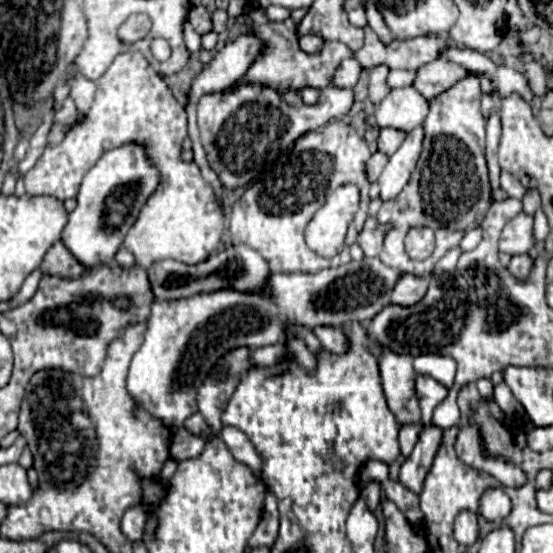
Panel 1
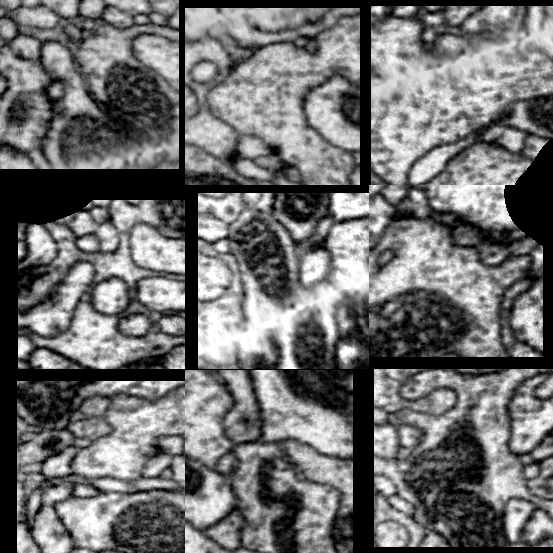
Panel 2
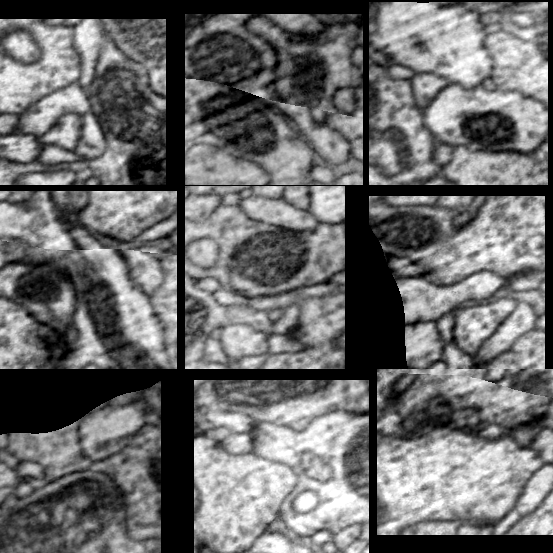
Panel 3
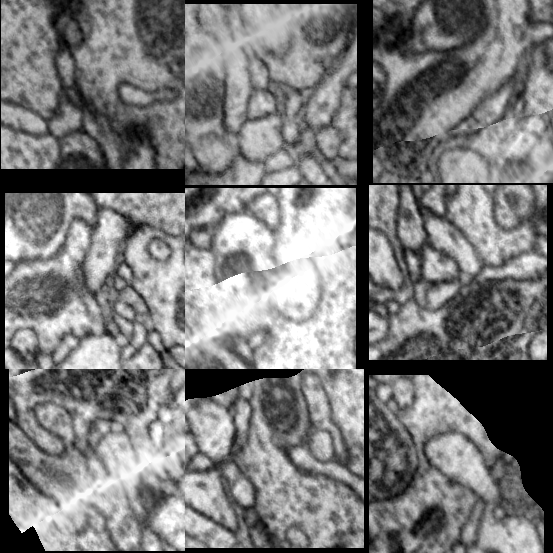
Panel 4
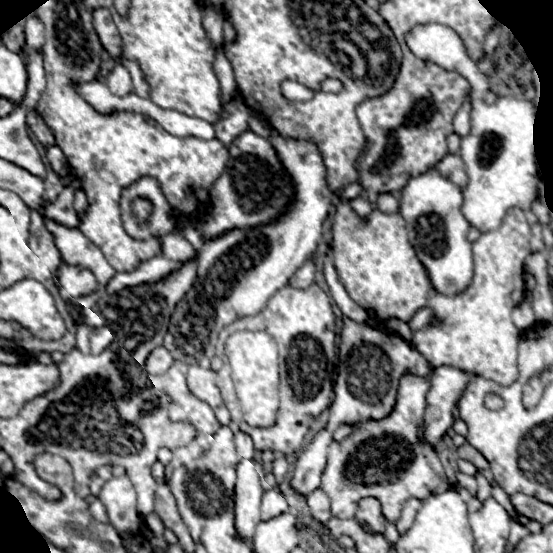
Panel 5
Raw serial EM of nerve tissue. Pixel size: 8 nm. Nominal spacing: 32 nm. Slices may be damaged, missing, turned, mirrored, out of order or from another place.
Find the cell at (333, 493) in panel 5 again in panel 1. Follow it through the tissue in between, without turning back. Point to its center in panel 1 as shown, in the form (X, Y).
(283, 67)

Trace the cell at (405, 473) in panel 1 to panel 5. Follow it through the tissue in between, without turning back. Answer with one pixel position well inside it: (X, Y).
(47, 253)

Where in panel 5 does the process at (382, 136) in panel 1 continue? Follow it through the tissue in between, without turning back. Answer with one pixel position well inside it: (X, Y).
(274, 501)

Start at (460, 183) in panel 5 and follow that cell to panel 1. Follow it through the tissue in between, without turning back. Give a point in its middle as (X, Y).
(57, 261)

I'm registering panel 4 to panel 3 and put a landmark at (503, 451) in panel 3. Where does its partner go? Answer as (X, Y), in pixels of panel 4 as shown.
(50, 77)

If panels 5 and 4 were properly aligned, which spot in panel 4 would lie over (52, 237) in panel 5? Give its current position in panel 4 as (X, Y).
(421, 221)

